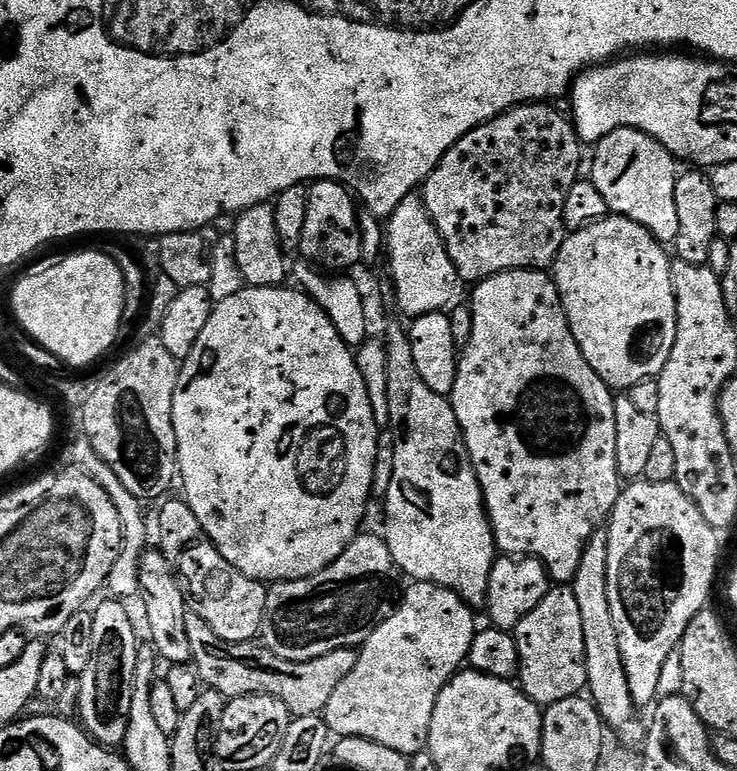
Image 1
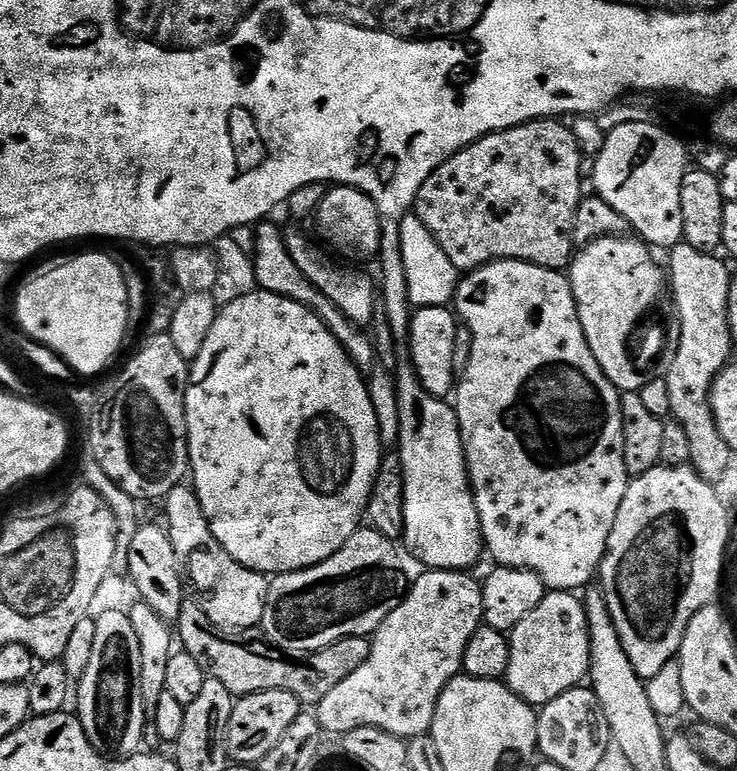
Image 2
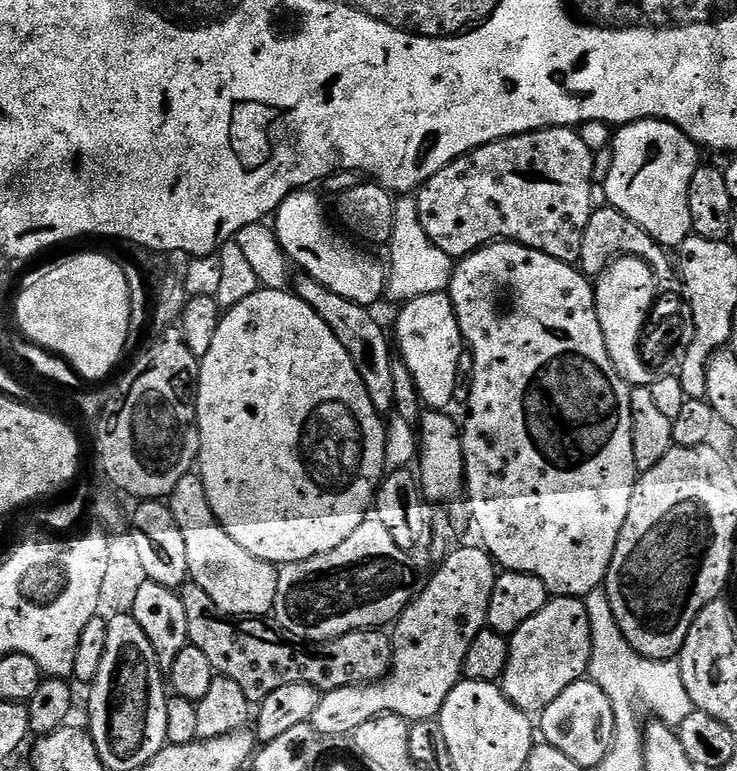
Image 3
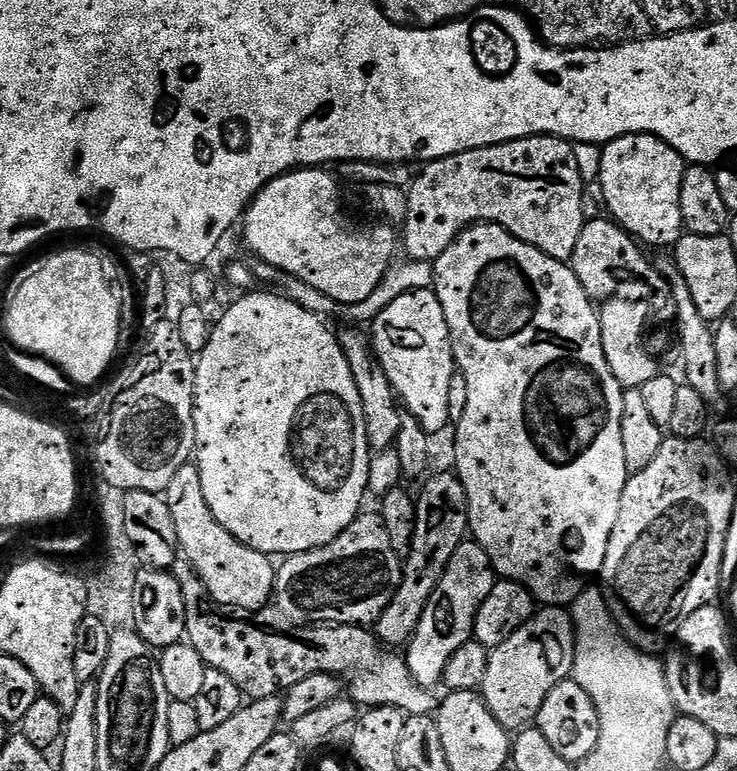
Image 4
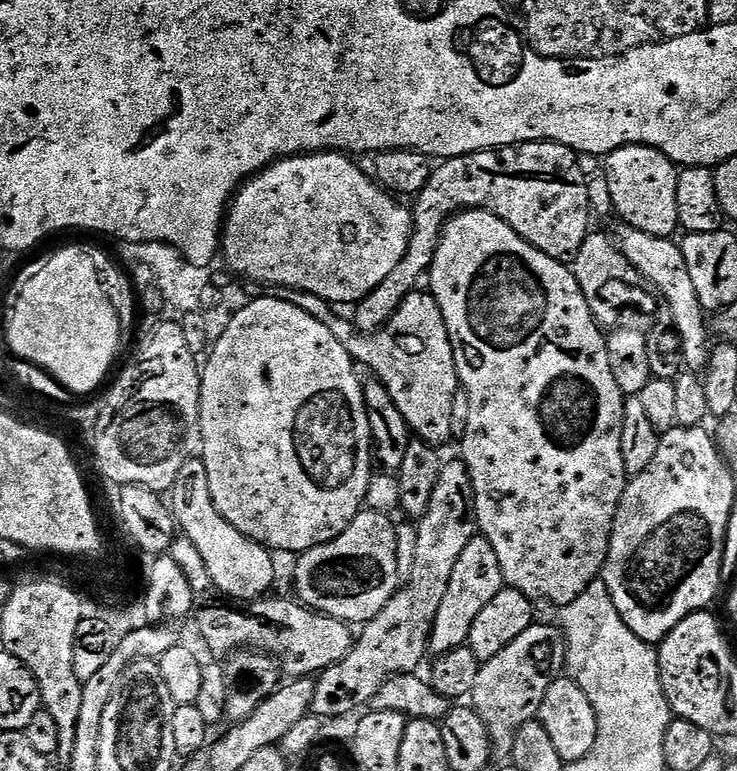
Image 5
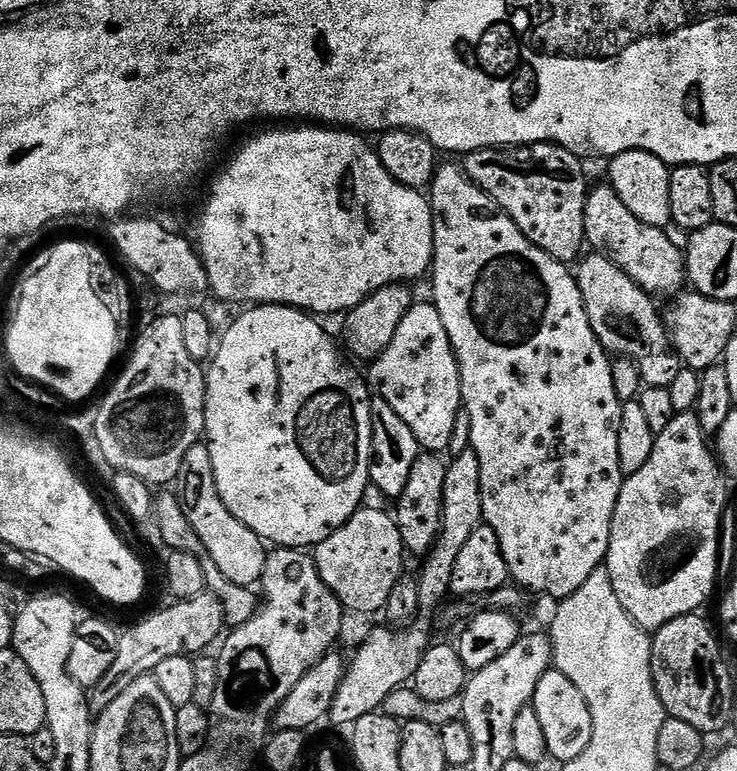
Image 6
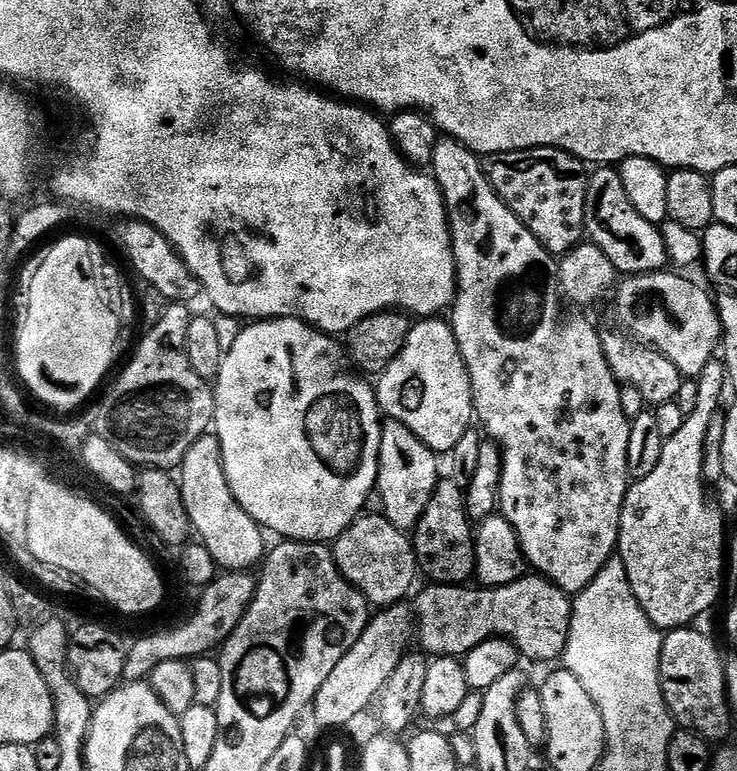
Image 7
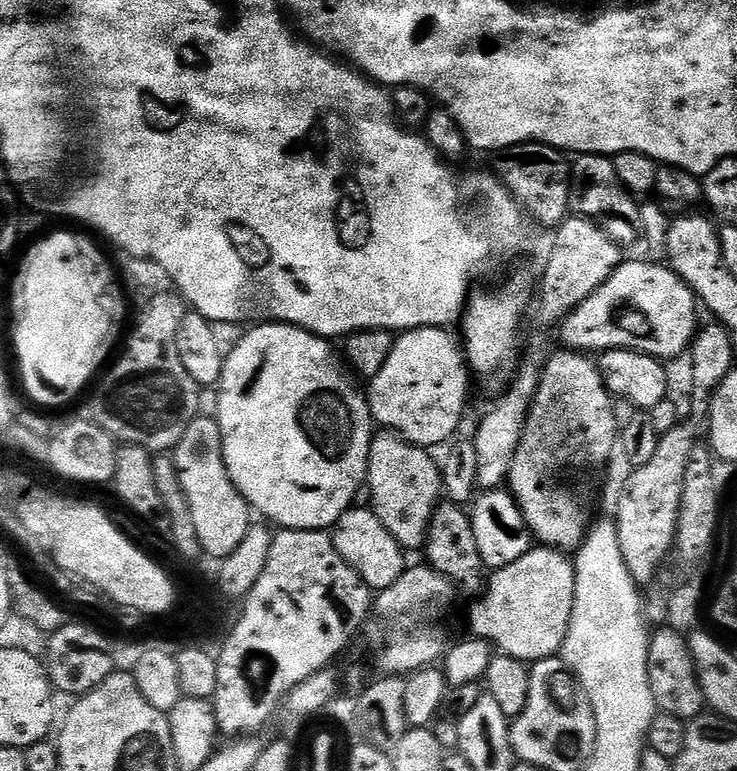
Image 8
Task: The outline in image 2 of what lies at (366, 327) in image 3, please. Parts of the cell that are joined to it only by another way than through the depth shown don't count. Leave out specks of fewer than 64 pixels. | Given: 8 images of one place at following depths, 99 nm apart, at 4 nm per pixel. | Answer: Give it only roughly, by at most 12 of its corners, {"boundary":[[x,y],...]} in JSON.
{"boundary":[[255,225],[257,289],[309,308],[357,368],[377,363],[369,333],[290,258],[285,233]]}

